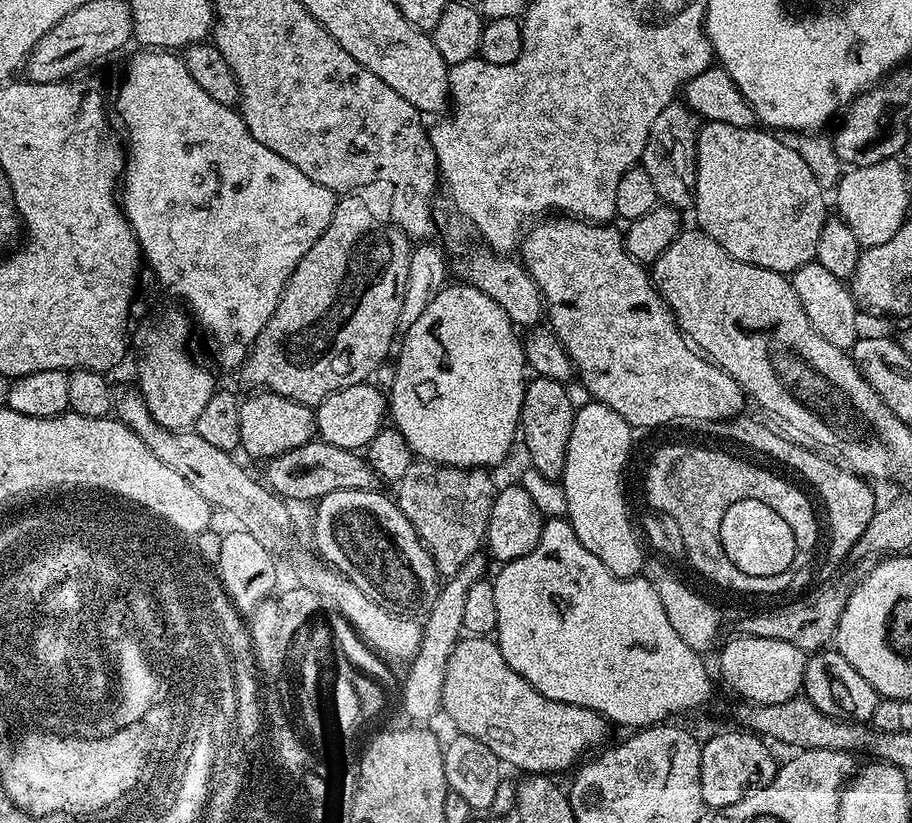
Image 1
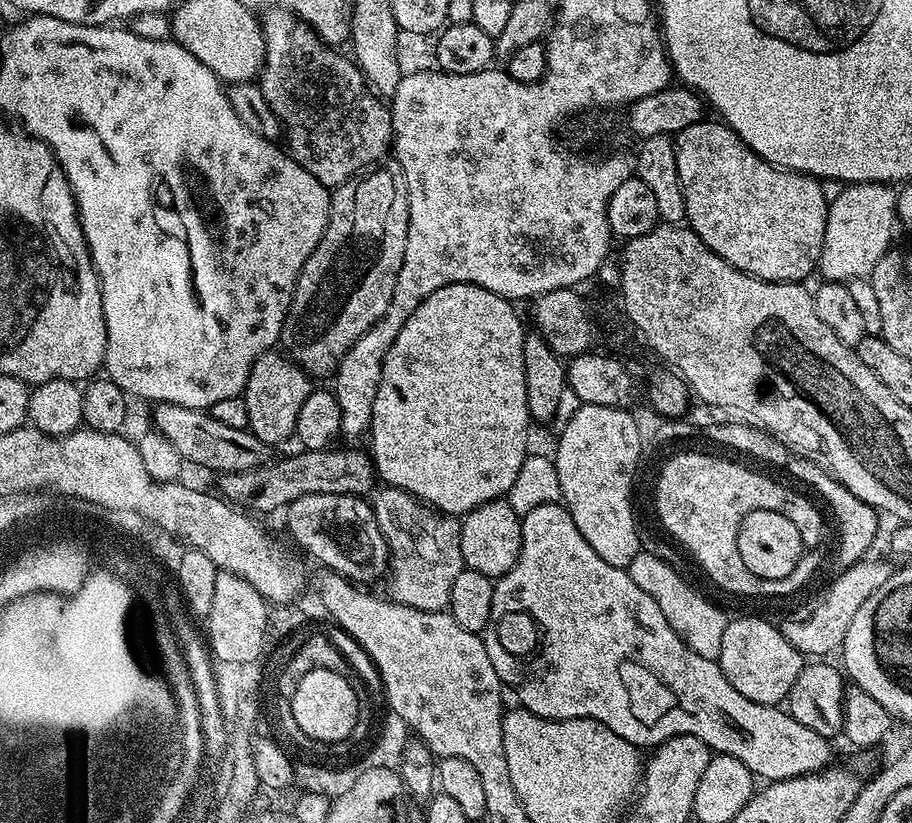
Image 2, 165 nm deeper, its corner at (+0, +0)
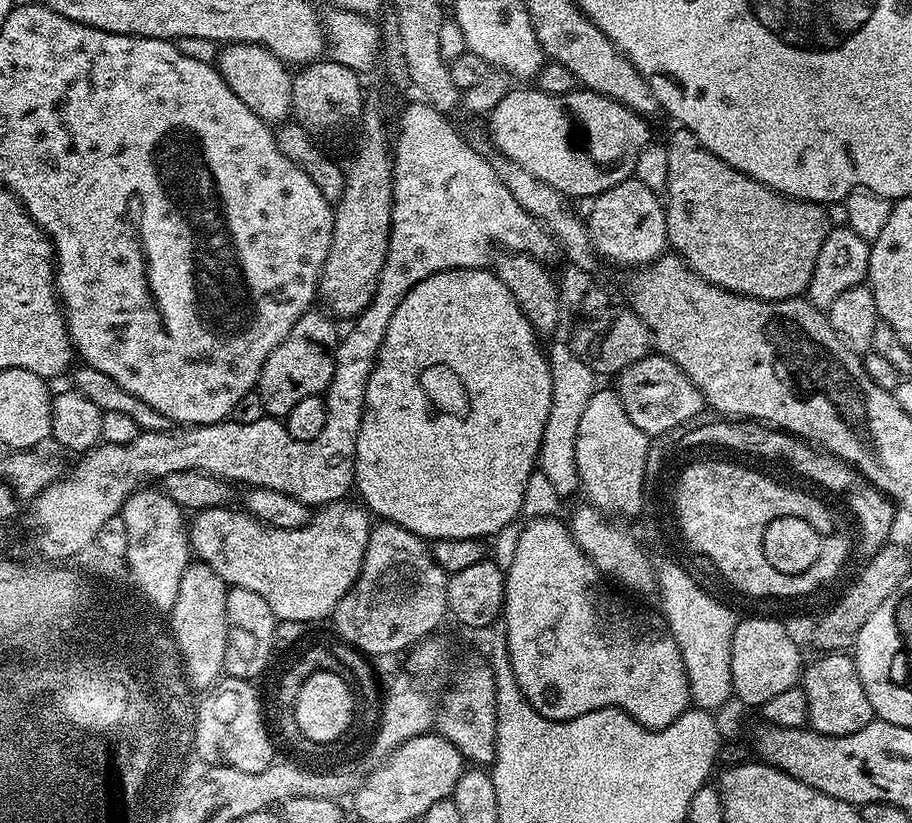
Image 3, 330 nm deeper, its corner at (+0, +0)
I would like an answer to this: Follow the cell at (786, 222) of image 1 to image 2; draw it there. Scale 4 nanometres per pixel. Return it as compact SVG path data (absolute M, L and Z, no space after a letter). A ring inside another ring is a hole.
M716 118L686 126L686 130L676 133L674 143L676 173L682 198L686 198L687 227L702 238L711 252L746 274L783 284L807 281L807 276L817 271L829 206L822 196L821 181L804 172L789 172L787 168L766 162L738 138L733 128Z

